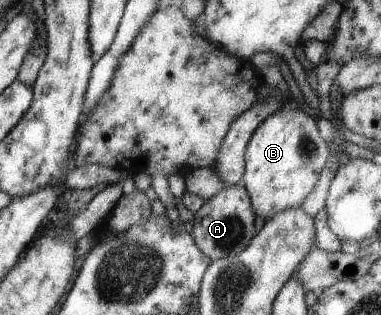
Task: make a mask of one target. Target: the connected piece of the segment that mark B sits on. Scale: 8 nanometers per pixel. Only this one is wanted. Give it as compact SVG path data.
M293 103L284 105L261 122L247 143L241 184L251 195L257 216L269 220L283 210L301 207L328 161L329 146L319 136L315 118Z

